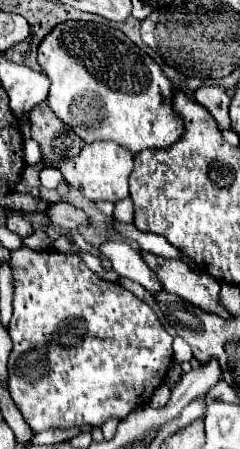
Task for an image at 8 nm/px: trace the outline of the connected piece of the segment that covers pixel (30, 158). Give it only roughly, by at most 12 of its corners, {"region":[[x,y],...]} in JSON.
{"region":[[33,139],[23,143],[27,165],[41,163],[41,149]]}

